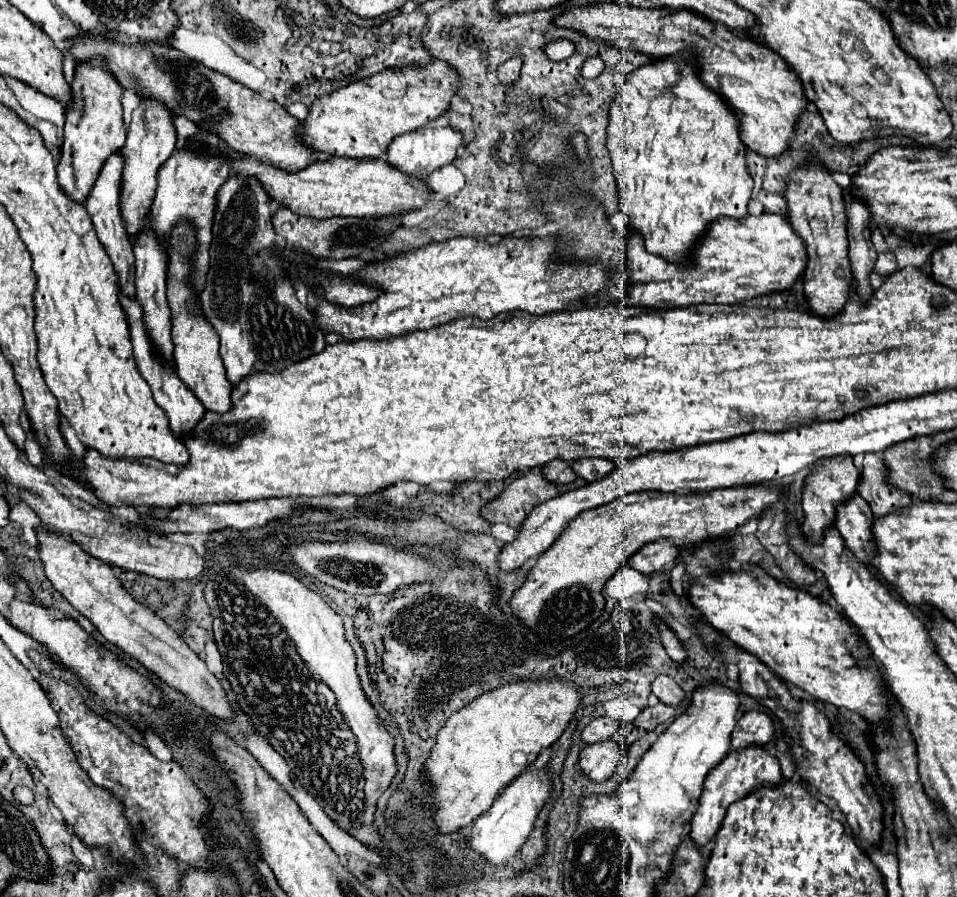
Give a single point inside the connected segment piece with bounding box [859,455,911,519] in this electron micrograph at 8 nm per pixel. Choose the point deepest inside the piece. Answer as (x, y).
(882, 499)

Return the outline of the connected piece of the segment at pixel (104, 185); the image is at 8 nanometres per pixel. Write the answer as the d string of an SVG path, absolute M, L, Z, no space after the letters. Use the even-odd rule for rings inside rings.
M117 151L103 165L103 171L99 173L99 177L95 181L95 187L91 189L91 195L85 201L85 209L93 219L99 241L103 243L107 255L113 261L113 267L119 275L121 289L131 297L131 295L135 295L135 257L133 257L133 243L127 235L127 227L123 227L123 215L119 211L119 187L123 185L121 179L123 179L123 155L121 155L121 151Z

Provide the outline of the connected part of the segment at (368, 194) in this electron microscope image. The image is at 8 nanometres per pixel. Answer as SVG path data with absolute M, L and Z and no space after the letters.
M233 157L233 169L243 175L255 175L267 193L279 201L281 205L289 207L291 211L307 217L383 217L383 215L403 215L409 211L421 209L431 189L425 181L403 175L397 171L397 167L391 167L391 163L383 159L345 159L345 157L333 157L329 161L317 161L303 171L287 173L277 167L271 167L267 163L261 163L253 157L235 159Z

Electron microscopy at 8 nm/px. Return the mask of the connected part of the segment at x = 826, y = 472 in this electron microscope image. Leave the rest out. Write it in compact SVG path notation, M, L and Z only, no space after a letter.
M849 455L837 457L837 459L827 459L823 461L821 467L813 469L807 477L805 477L805 485L803 485L803 511L805 511L805 521L803 521L803 537L817 545L823 541L823 535L829 527L833 527L835 523L835 511L841 503L845 503L847 499L853 497L855 489L859 483L859 471L853 465L853 459Z

